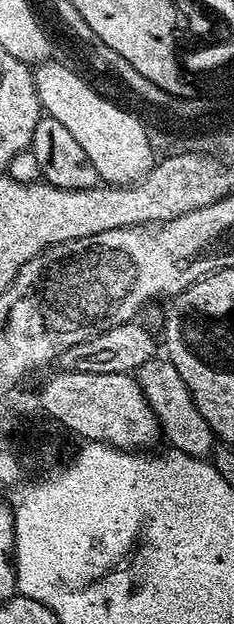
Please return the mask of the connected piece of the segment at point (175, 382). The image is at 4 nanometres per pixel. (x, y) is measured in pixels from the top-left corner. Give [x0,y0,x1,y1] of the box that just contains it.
[138,357,214,459]

